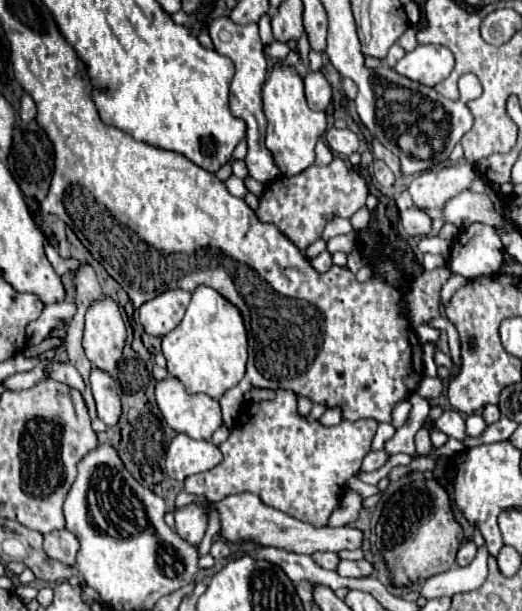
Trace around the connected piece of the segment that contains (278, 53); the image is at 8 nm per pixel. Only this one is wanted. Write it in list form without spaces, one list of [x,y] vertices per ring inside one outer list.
[[[272,42],[270,46],[266,46],[266,54],[270,54],[276,60],[284,60],[288,56],[288,52],[290,52],[290,48],[282,42]]]

